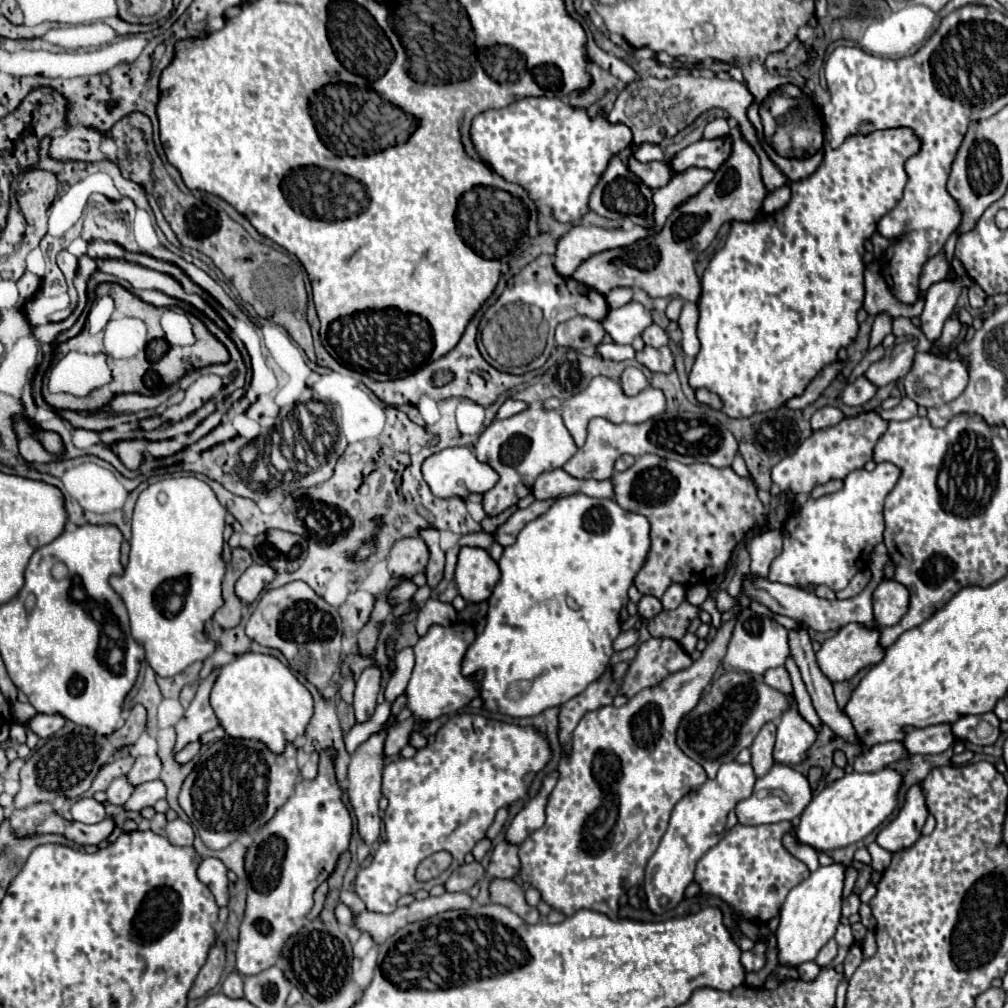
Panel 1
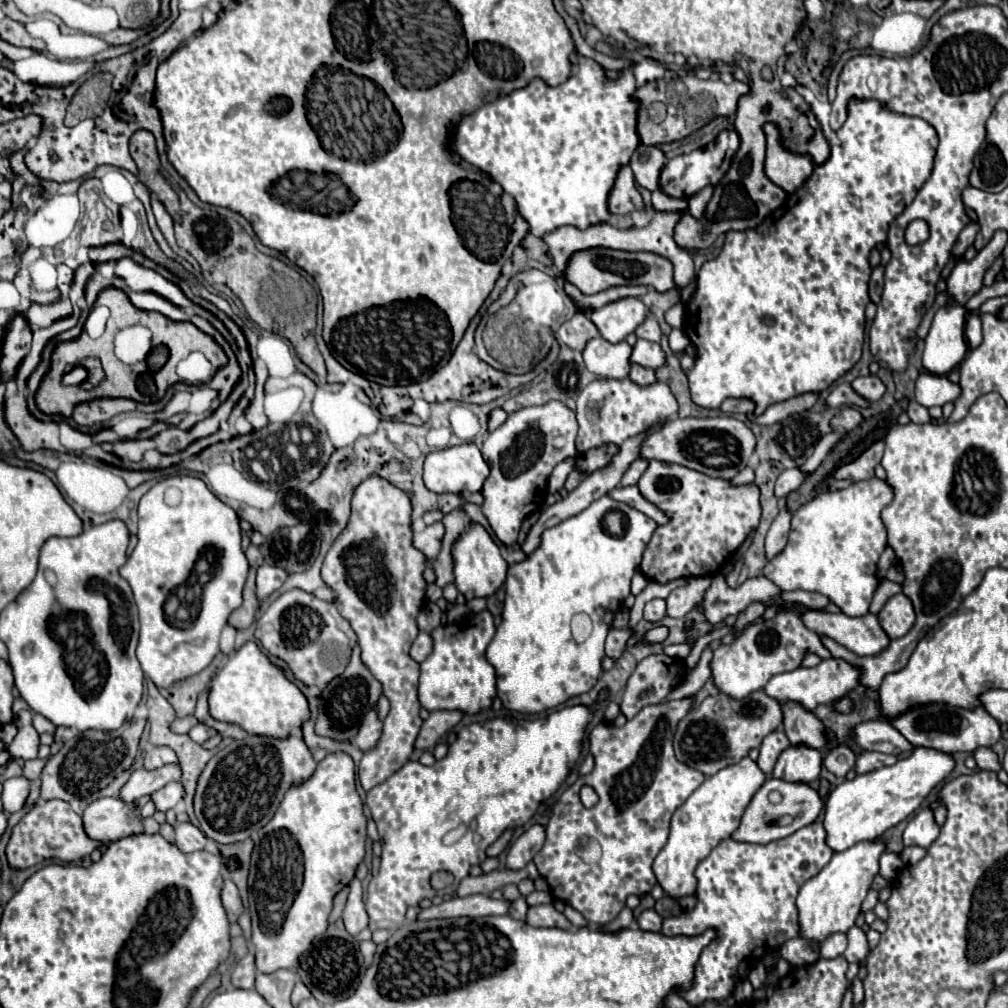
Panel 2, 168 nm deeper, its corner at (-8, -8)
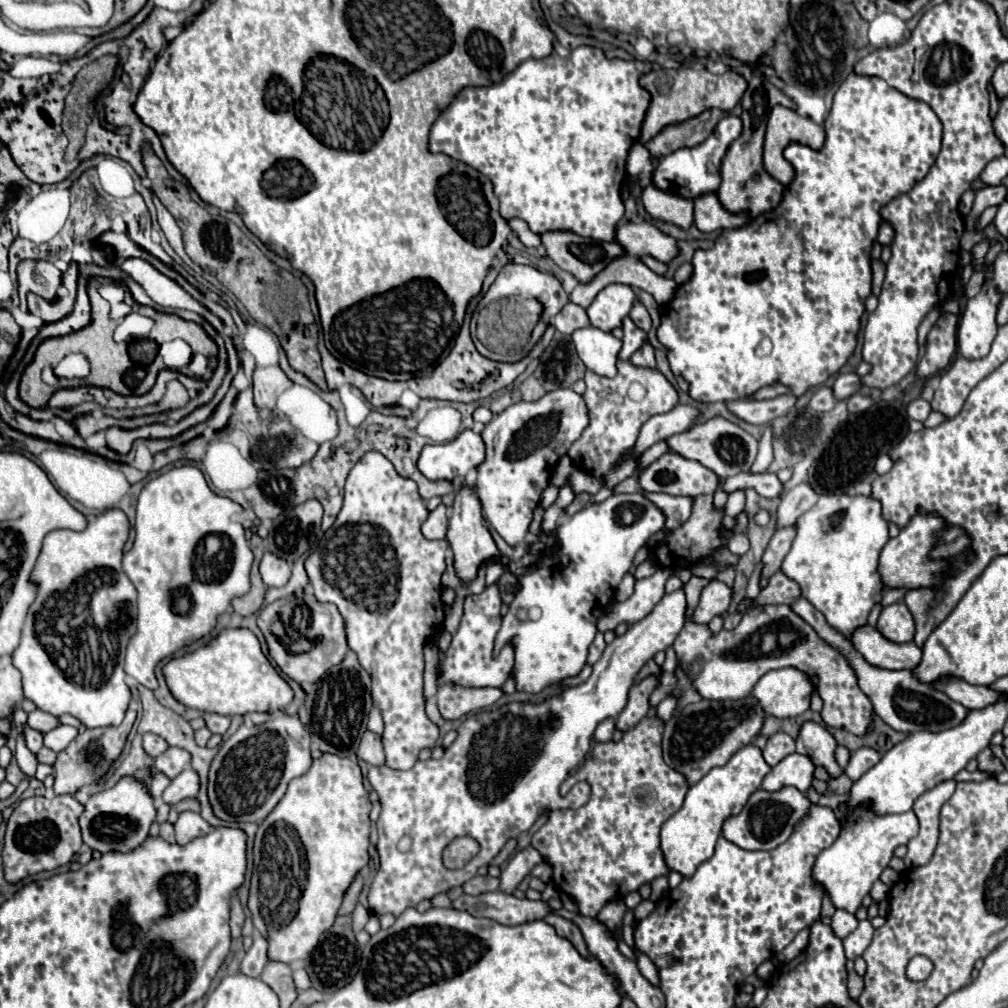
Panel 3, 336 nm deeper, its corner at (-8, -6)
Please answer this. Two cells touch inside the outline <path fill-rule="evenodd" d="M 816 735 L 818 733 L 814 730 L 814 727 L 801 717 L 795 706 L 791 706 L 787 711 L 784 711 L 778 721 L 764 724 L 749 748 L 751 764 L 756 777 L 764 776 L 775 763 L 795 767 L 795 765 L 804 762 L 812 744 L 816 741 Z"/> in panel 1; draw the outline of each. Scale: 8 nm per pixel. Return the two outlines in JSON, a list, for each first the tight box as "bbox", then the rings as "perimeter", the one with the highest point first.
[{"bbox":[773,706,818,766],"perimeter":[[[791,706],[776,721],[777,734],[773,756],[775,763],[793,766],[807,759],[818,733],[801,717],[797,707]]]},{"bbox":[749,722,777,777],"perimeter":[[[769,722],[764,724],[752,743],[749,751],[751,752],[751,764],[754,768],[756,777],[762,777],[768,773],[770,767],[775,764],[773,749],[776,742],[777,724]]]}]

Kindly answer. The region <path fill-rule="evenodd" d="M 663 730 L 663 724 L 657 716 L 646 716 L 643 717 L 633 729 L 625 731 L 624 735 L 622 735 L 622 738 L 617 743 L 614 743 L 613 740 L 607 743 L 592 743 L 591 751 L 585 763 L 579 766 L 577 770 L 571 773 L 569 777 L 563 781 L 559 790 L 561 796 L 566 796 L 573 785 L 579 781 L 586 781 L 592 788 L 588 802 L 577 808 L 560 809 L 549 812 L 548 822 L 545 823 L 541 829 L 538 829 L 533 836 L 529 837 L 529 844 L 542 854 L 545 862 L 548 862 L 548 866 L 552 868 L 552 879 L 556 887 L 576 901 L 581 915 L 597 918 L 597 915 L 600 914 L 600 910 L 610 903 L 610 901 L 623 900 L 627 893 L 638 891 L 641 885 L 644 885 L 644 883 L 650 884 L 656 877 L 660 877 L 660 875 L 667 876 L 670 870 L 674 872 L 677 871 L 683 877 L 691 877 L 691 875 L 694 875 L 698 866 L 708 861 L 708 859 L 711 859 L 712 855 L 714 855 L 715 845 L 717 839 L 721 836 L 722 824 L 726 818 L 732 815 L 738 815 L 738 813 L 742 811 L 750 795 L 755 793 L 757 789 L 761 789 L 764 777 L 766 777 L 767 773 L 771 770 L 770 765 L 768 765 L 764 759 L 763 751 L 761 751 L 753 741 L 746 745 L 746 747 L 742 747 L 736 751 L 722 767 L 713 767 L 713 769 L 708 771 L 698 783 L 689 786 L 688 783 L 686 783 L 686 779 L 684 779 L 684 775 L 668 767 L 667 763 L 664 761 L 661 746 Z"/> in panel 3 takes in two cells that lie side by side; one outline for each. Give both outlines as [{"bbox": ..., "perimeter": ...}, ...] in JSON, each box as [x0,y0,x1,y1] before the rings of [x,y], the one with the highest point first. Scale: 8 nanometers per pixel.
[{"bbox":[529,716,689,918],"perimeter":[[[646,716],[643,717],[633,729],[625,731],[624,735],[622,735],[622,738],[617,743],[614,743],[613,740],[610,740],[610,742],[607,743],[592,743],[591,751],[589,752],[589,756],[587,756],[585,763],[579,766],[577,770],[571,773],[569,777],[563,781],[559,790],[561,796],[566,796],[573,785],[579,781],[586,781],[592,788],[588,802],[577,808],[560,809],[549,812],[548,822],[545,823],[541,829],[538,829],[533,836],[529,837],[529,844],[542,854],[545,862],[548,862],[548,866],[552,868],[552,879],[556,887],[576,901],[581,915],[597,918],[597,915],[600,914],[600,910],[610,903],[610,901],[623,900],[627,893],[638,891],[640,886],[644,885],[644,883],[650,884],[656,877],[660,877],[660,875],[667,876],[669,874],[670,870],[668,870],[668,865],[665,863],[663,851],[660,847],[660,830],[665,821],[680,809],[681,803],[684,802],[686,792],[688,792],[689,785],[686,783],[684,775],[680,774],[678,771],[674,771],[671,767],[668,767],[667,763],[664,761],[661,746],[663,730],[663,724],[657,716]]]},{"bbox":[660,741,770,877],"perimeter":[[[753,741],[736,751],[722,767],[713,767],[698,783],[689,786],[680,809],[665,821],[660,830],[660,847],[668,870],[677,871],[683,877],[691,877],[700,864],[711,859],[714,855],[717,839],[722,833],[722,824],[726,818],[738,815],[742,811],[750,795],[755,793],[757,789],[761,789],[762,781],[770,770],[770,765],[764,759],[763,751]]]}]

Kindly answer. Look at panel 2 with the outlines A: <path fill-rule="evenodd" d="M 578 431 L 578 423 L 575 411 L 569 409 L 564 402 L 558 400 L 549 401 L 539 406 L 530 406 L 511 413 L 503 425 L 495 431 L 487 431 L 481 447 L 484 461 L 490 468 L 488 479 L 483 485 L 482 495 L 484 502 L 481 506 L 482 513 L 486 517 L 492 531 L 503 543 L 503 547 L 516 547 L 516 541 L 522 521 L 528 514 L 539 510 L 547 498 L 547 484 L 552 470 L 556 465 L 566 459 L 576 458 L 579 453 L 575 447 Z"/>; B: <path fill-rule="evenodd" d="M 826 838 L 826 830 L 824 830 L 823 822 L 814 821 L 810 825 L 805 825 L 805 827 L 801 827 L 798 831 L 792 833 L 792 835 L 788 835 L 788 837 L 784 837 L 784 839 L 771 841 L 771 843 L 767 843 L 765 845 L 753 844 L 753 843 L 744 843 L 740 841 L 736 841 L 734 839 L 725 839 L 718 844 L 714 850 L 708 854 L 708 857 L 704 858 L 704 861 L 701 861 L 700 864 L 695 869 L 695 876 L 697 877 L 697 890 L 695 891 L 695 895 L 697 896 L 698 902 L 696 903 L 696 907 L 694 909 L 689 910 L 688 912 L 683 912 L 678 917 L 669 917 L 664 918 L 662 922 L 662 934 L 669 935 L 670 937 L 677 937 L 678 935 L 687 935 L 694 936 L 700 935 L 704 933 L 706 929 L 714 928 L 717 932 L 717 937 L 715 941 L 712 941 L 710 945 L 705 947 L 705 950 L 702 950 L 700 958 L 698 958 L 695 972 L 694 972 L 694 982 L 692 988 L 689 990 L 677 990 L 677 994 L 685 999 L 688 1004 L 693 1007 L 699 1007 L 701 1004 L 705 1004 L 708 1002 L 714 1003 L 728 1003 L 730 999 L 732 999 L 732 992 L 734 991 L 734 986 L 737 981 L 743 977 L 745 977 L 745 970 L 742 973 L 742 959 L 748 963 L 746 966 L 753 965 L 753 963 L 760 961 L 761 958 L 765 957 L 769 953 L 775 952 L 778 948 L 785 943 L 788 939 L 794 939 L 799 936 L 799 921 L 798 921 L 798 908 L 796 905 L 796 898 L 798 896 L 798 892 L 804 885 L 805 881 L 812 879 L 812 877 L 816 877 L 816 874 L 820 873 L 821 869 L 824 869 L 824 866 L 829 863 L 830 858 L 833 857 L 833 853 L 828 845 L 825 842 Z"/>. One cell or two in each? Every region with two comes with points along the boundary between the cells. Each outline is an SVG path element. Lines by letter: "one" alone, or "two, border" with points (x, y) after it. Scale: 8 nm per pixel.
A: one
B: one

